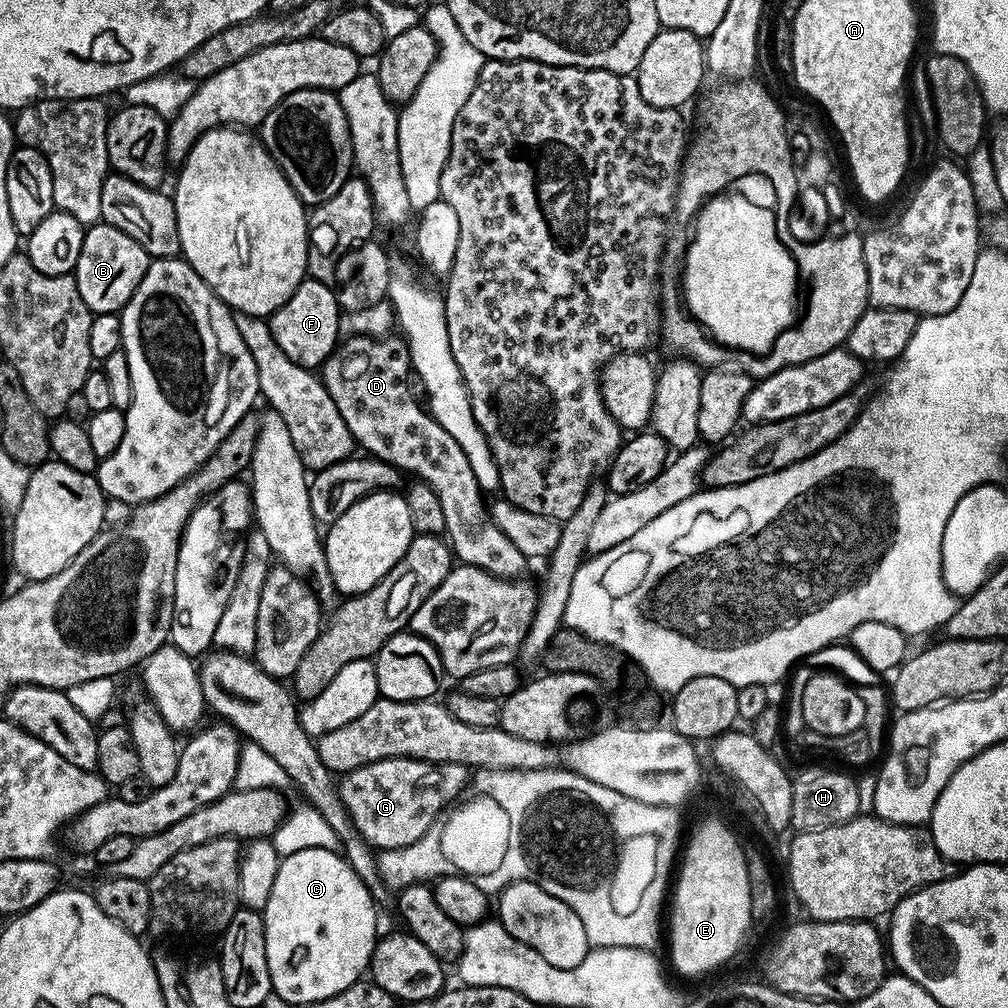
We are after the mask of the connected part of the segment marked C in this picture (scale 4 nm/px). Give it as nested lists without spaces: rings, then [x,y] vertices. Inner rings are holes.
[[[315,848],[314,850],[298,850],[298,854],[283,857],[278,866],[278,878],[274,878],[274,890],[270,890],[270,898],[262,910],[264,933],[266,934],[266,966],[270,966],[273,993],[277,997],[280,995],[288,1004],[307,1006],[310,1002],[322,1002],[322,998],[331,998],[333,994],[339,994],[341,990],[346,990],[346,986],[354,986],[354,982],[358,982],[369,971],[372,962],[374,946],[378,939],[376,908],[378,908],[378,904],[372,899],[370,890],[364,885],[362,878],[358,878],[358,874],[354,874],[354,870],[340,852]]]

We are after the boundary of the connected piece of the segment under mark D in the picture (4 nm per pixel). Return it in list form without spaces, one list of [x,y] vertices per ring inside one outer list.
[[[389,334],[379,338],[374,336],[347,337],[322,365],[322,379],[326,390],[330,394],[330,398],[334,398],[334,406],[338,406],[338,414],[342,414],[342,418],[346,422],[350,434],[356,439],[357,445],[367,455],[375,456],[377,460],[384,460],[388,464],[393,464],[396,468],[400,469],[401,473],[408,475],[409,472],[412,478],[417,478],[419,481],[428,484],[430,490],[434,490],[434,494],[438,494],[438,502],[442,502],[442,515],[446,518],[444,532],[446,533],[446,539],[451,547],[453,557],[461,564],[469,564],[475,568],[481,568],[490,574],[502,577],[504,580],[514,580],[523,577],[525,575],[524,571],[527,570],[528,564],[530,564],[529,557],[524,556],[522,550],[518,550],[518,546],[514,546],[514,542],[510,542],[510,538],[506,538],[506,534],[502,534],[502,530],[498,530],[498,526],[494,526],[489,509],[486,507],[486,500],[484,504],[484,499],[486,499],[485,493],[478,486],[478,478],[474,478],[474,470],[470,470],[470,462],[467,461],[466,454],[462,454],[462,448],[458,446],[458,442],[454,442],[454,438],[450,438],[450,434],[446,434],[446,430],[442,430],[442,426],[438,426],[436,419],[426,411],[425,405],[421,401],[419,404],[412,397],[412,392],[408,389],[408,376],[410,380],[412,375],[412,359],[408,353],[408,343],[396,334]]]

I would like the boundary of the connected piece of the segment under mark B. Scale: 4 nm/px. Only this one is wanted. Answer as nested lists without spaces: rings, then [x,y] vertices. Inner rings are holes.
[[[103,222],[91,225],[82,238],[82,254],[78,254],[74,273],[82,302],[86,302],[86,306],[94,314],[123,312],[134,290],[138,290],[138,282],[142,282],[149,263],[148,252],[142,250],[142,246],[138,246],[138,242],[130,238],[130,234],[122,234],[122,230]]]

